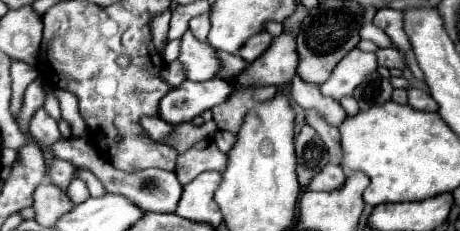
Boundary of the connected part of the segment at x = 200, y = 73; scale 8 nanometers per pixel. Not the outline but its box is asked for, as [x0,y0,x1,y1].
[179,30,219,82]

